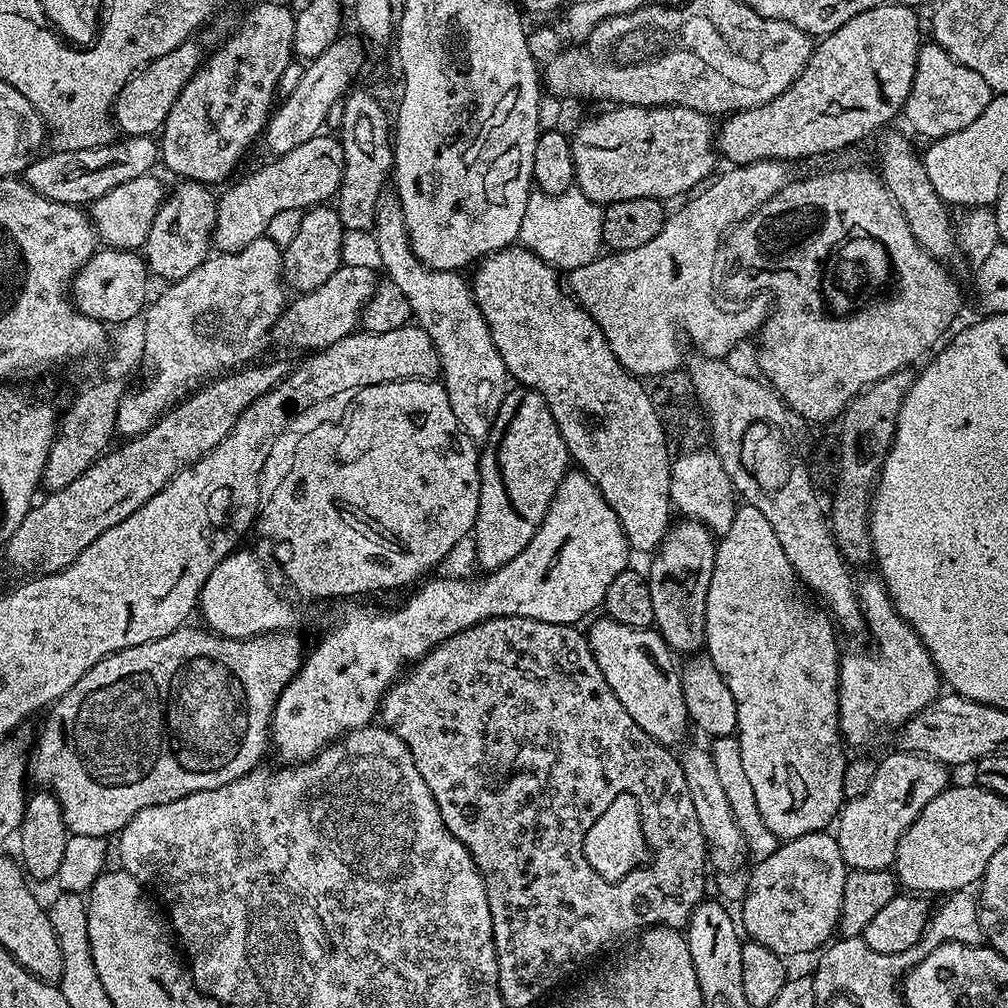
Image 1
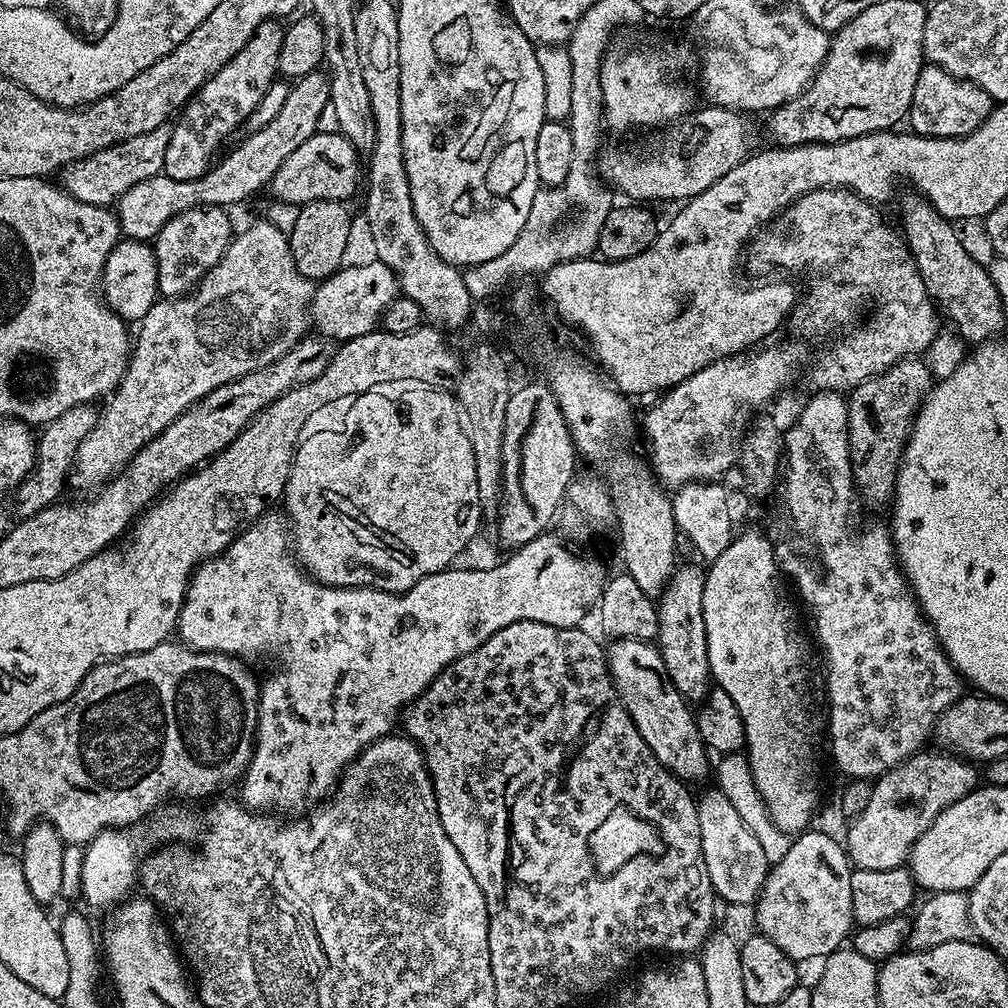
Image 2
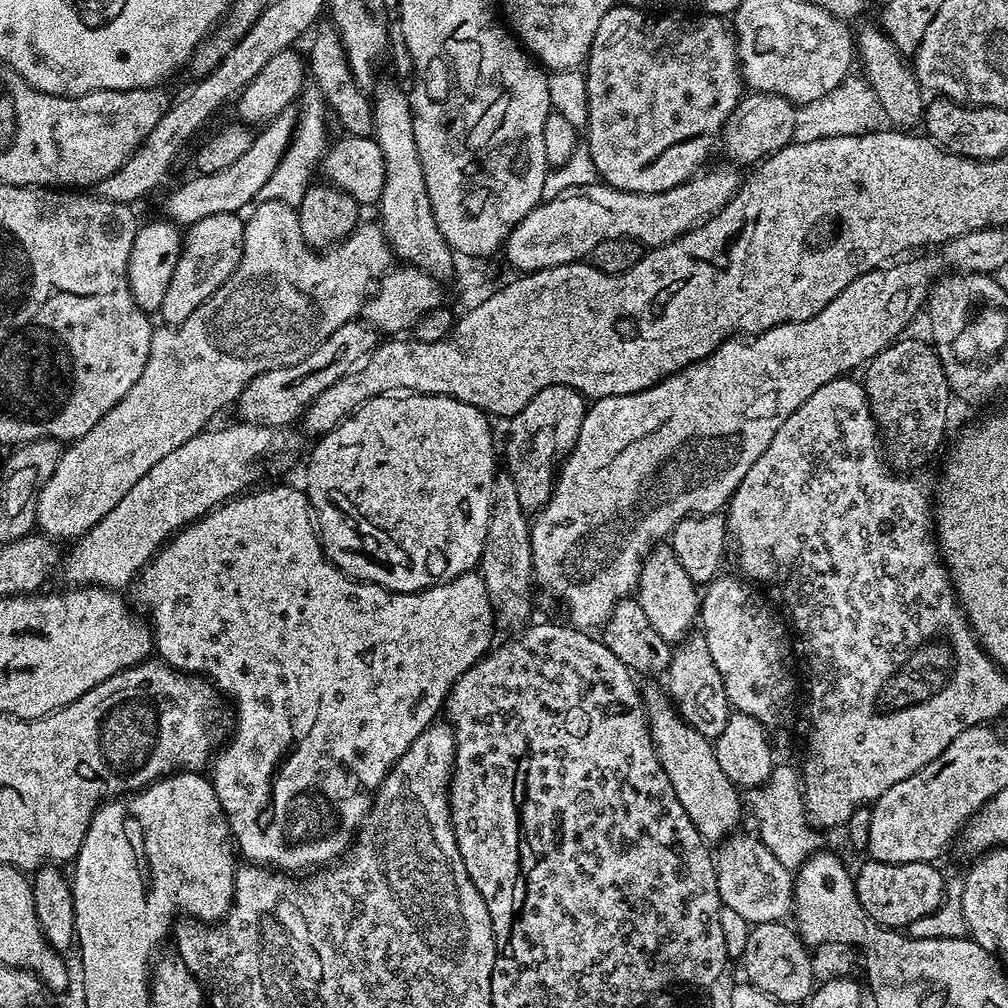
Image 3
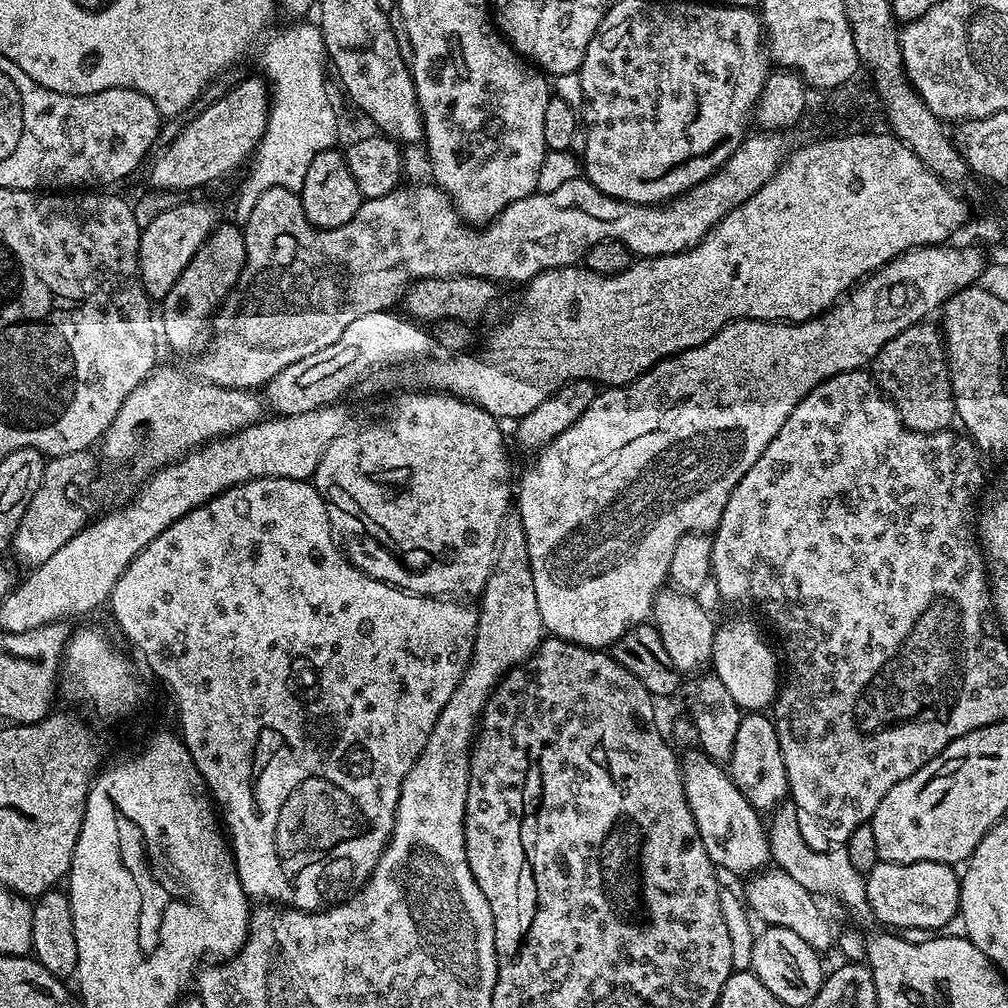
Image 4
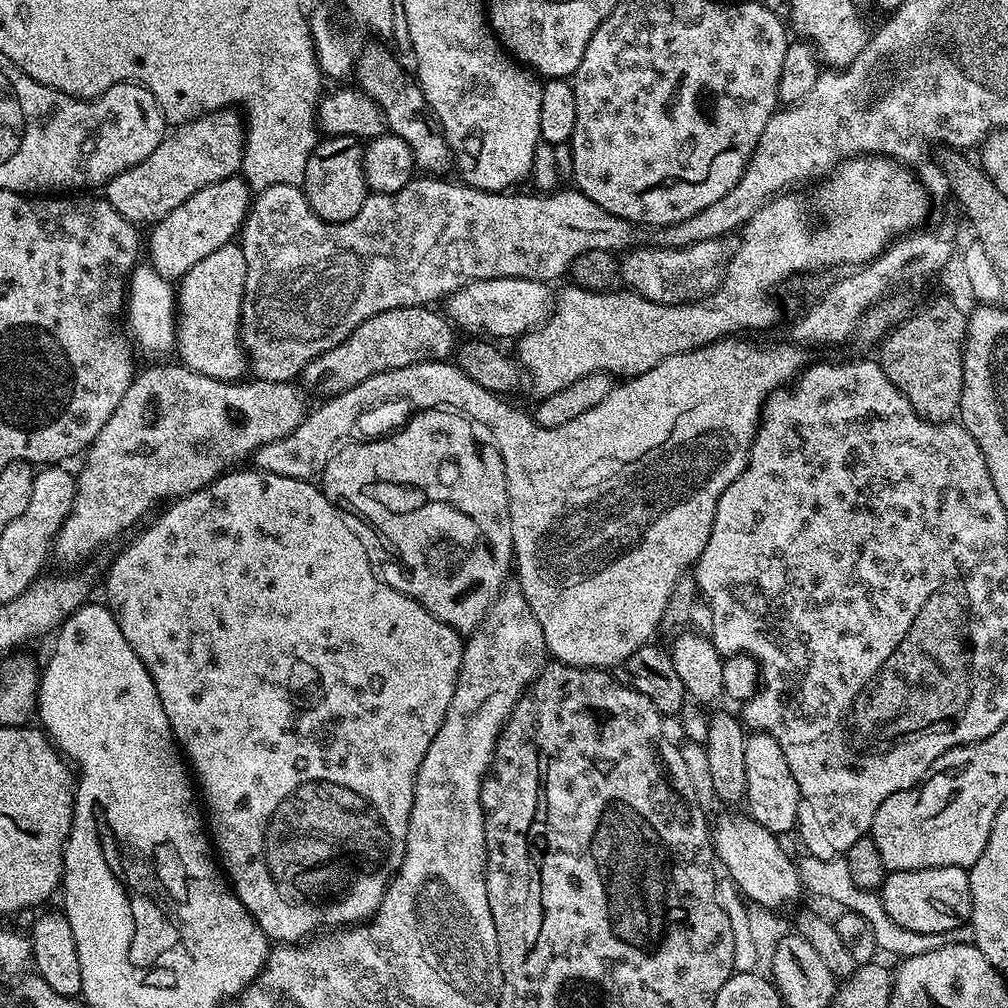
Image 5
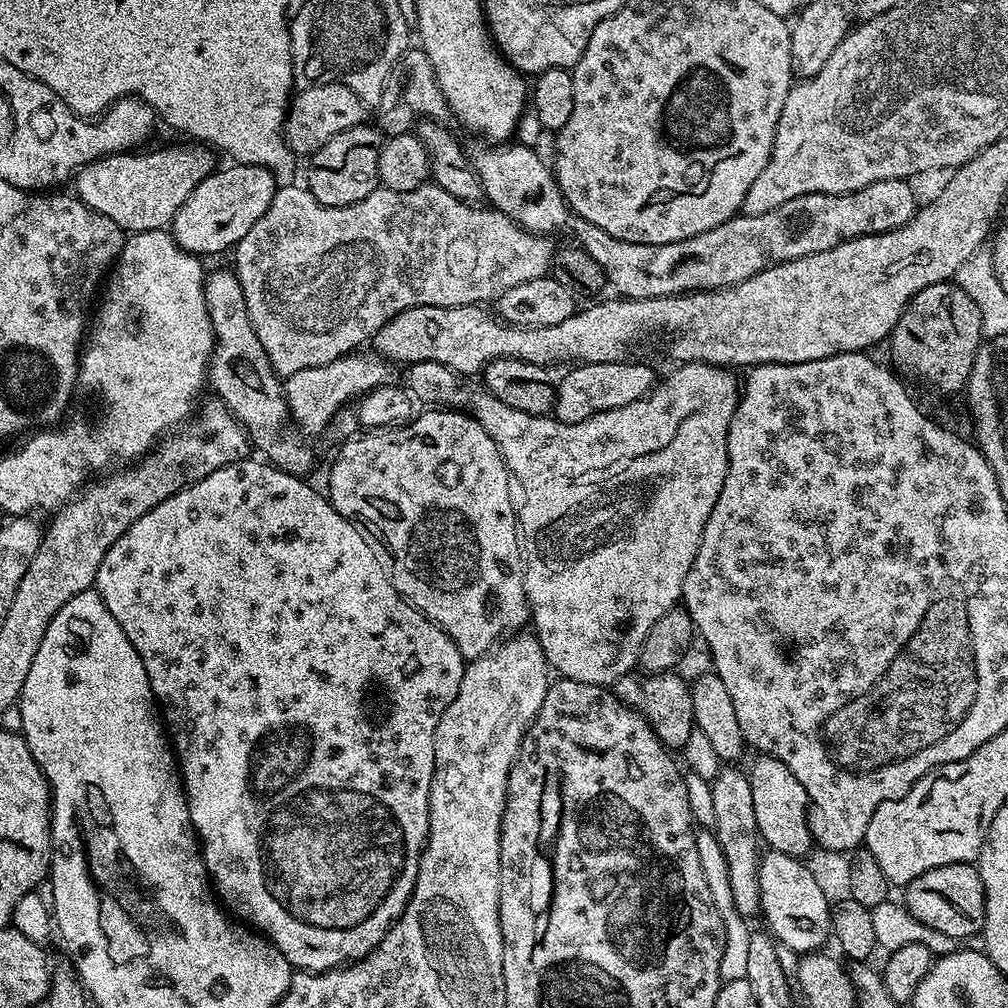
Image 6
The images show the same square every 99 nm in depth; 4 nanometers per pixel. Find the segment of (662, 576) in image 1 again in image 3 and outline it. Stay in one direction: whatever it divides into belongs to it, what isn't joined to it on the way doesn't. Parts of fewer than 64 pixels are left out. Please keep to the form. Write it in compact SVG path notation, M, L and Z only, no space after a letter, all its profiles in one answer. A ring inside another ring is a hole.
M689 634L672 648L666 679L667 695L676 711L680 713L680 717L690 726L694 726L698 734L715 741L716 736L722 734L722 729L726 726L730 705L722 674L718 674L718 666L714 666L710 646L702 634Z

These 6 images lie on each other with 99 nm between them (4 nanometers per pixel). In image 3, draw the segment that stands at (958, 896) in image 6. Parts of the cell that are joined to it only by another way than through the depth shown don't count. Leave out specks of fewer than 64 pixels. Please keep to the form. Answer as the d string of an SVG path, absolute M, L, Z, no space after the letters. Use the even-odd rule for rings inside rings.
M865 859L865 864L860 869L855 869L854 879L856 882L856 893L858 902L862 902L862 910L874 918L874 922L885 928L893 930L904 930L914 922L915 919L922 918L930 914L934 909L940 907L946 895L946 876L936 869L935 863L929 862L906 862L905 864L883 864L877 860Z

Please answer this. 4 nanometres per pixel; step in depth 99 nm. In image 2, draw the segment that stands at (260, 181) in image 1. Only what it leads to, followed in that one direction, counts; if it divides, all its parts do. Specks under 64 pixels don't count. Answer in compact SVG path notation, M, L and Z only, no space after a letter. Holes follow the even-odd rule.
M318 130L274 174L270 190L272 196L281 200L284 204L303 206L319 200L338 200L341 202L351 201L356 187L362 184L362 156L356 151L354 145L344 137L339 130L324 132Z

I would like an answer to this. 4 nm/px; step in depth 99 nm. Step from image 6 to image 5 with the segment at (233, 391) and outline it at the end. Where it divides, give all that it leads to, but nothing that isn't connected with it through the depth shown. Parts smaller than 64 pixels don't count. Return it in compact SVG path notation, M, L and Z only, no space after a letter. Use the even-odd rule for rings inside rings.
M233 242L223 244L218 250L214 250L214 254L206 254L202 262L194 262L194 266L190 266L188 273L180 277L176 292L175 351L180 352L179 359L185 368L194 370L198 374L206 374L215 380L240 382L245 379L244 371L246 373L249 371L250 360L246 355L245 345L242 343L240 311L244 301L247 273L246 254L240 248L239 243Z

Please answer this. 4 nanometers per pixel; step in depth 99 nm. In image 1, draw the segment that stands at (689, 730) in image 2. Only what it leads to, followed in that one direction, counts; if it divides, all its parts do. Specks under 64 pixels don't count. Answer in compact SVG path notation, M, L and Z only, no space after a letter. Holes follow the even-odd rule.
M607 618L595 620L586 628L588 645L598 662L598 670L610 682L610 690L626 706L626 714L658 743L683 745L684 735L690 732L690 721L682 698L680 669L677 661L672 661L674 653L668 643L652 628L622 626L622 622Z

